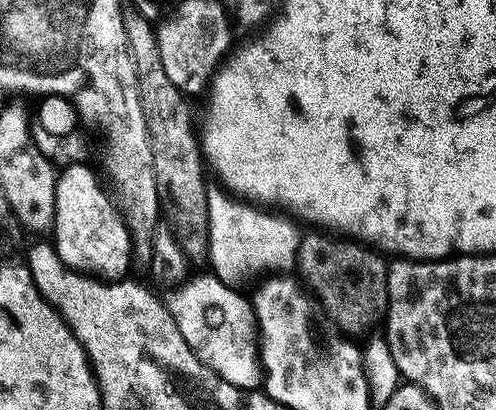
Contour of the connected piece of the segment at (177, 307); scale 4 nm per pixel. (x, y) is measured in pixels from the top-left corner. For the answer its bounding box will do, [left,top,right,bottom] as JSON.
[168,274,264,389]

